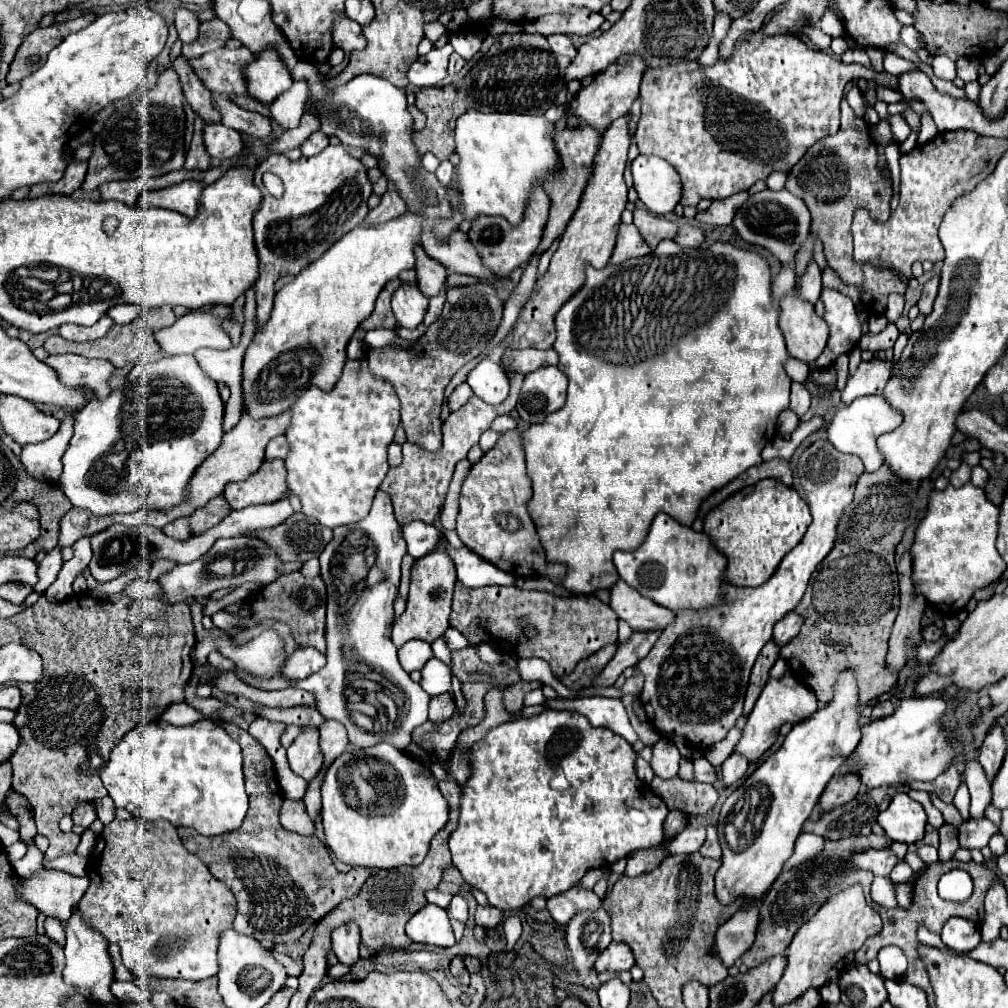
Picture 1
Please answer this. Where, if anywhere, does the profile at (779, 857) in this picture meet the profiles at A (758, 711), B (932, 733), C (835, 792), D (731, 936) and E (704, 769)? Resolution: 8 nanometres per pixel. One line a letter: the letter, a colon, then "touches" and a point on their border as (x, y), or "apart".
A: touches (807, 716)
B: touches (856, 746)
C: touches (823, 790)
D: touches (751, 898)
E: apart

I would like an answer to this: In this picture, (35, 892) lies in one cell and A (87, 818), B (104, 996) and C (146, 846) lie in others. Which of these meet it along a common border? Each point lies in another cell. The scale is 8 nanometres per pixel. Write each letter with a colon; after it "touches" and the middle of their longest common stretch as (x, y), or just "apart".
A: apart
B: touches (69, 914)
C: touches (86, 890)

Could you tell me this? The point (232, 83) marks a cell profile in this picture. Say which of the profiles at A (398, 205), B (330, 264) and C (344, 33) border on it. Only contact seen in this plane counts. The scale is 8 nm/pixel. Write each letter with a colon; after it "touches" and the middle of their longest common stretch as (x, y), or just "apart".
A: apart
B: apart
C: apart

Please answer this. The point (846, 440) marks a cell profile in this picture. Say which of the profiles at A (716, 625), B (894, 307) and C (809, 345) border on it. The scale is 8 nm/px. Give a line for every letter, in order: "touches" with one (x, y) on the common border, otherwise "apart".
A: touches (846, 452)
B: apart
C: apart

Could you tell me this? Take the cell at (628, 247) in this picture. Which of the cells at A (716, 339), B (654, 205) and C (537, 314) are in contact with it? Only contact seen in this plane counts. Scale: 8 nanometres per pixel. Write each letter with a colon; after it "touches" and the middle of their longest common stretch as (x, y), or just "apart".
A: touches (630, 258)
B: apart
C: touches (616, 242)

